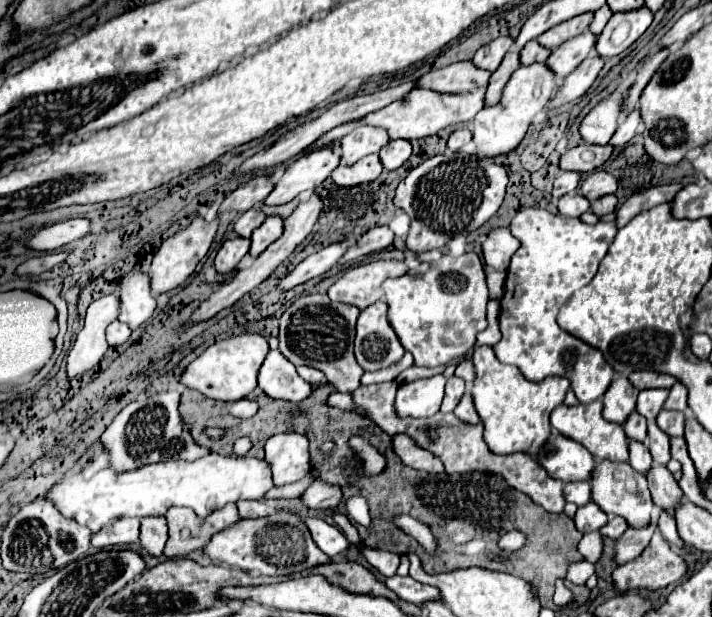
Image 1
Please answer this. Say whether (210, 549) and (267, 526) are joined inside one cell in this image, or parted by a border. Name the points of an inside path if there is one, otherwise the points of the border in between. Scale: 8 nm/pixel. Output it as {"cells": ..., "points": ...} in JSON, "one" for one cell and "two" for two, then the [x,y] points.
{"cells":"one","points":[[257,527]]}

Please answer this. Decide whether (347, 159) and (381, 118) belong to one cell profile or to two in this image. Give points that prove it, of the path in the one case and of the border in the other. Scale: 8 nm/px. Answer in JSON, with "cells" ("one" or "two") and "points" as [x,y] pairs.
{"cells":"two","points":[[338,143],[339,140],[342,140],[342,137],[349,135],[354,129],[361,128],[364,125],[385,129],[390,139]]}

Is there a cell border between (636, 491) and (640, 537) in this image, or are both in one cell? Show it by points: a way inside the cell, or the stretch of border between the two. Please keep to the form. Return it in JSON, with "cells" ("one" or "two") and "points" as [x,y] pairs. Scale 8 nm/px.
{"cells":"two","points":[[629,526],[646,526],[649,525],[652,521],[654,521]]}

